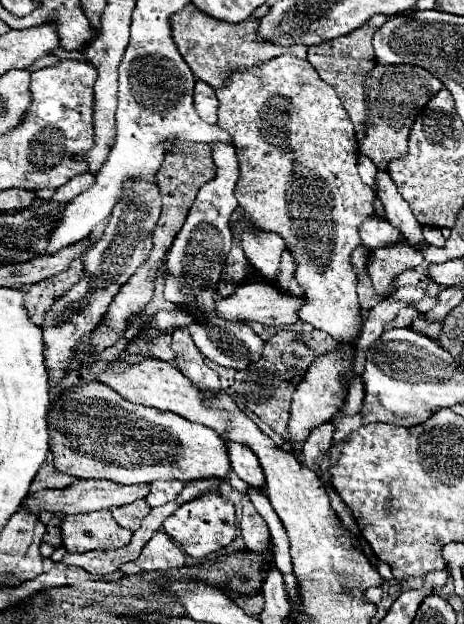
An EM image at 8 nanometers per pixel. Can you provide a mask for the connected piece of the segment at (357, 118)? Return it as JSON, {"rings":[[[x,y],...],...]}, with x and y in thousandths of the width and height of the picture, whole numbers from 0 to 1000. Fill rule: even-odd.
{"rings":[[[804,26],[795,35],[787,35],[787,42],[778,42],[778,48],[765,48],[761,54],[748,54],[744,61],[722,61],[718,67],[696,67],[692,74],[670,74],[666,77],[666,99],[675,103],[675,109],[688,115],[688,122],[718,138],[718,144],[726,147],[731,160],[739,163],[756,196],[765,199],[765,215],[769,215],[769,228],[778,231],[778,221],[787,221],[787,154],[782,154],[782,128],[787,119],[800,115],[800,109],[808,106],[808,90],[804,90],[804,74],[800,74],[800,61],[808,54],[808,48],[817,48],[830,38],[830,26]]]}

